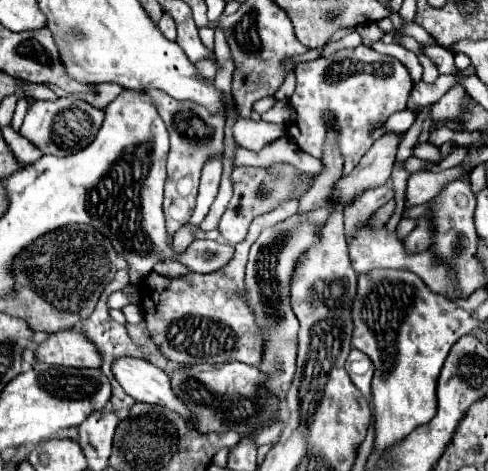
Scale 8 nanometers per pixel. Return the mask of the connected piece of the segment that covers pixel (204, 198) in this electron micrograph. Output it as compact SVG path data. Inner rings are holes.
M221 158L211 160L205 168L203 168L203 176L201 176L201 186L199 186L199 196L197 196L197 204L193 210L193 216L189 220L191 226L197 226L209 212L209 206L213 204L217 190L219 190L219 180L221 180L221 172L223 172L223 164Z

